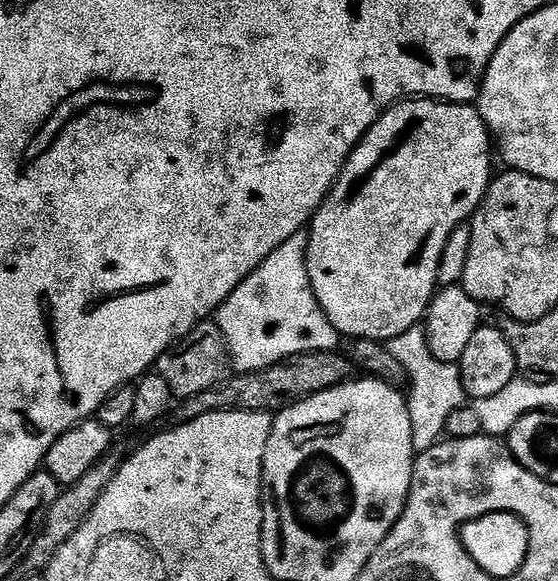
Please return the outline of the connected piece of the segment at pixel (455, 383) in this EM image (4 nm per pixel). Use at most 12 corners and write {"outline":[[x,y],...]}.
{"outline":[[417,326],[387,341],[412,380],[406,399],[417,453],[465,407],[460,369]]}

